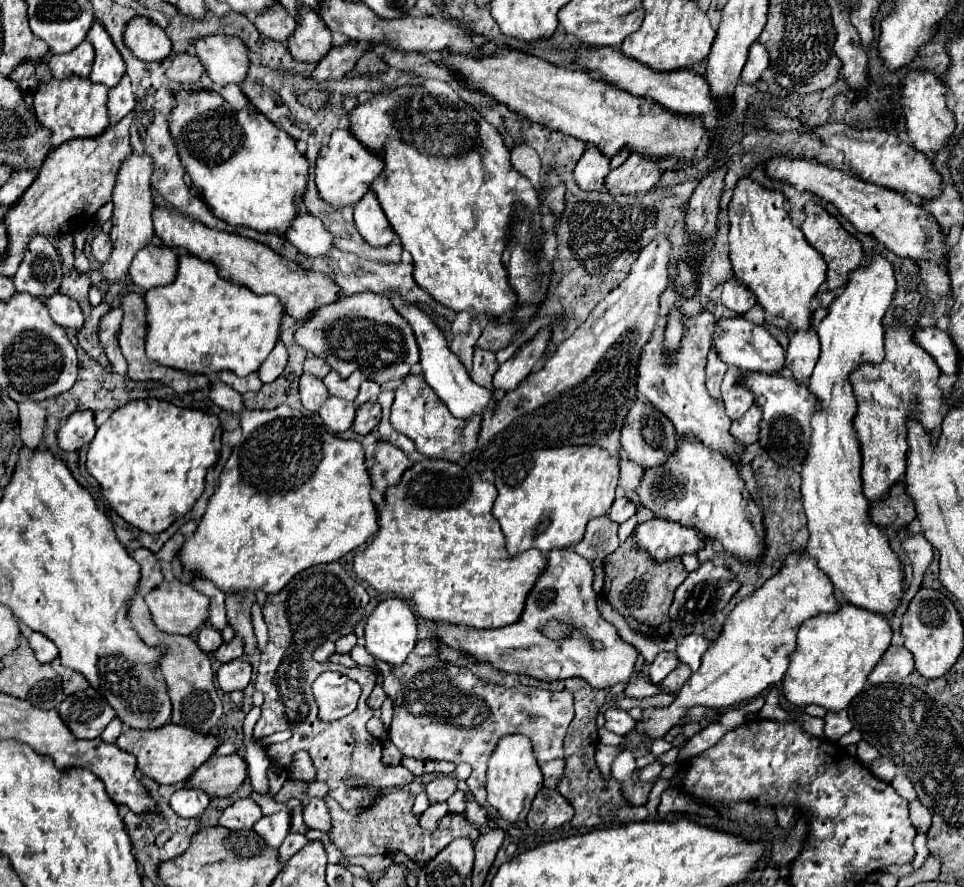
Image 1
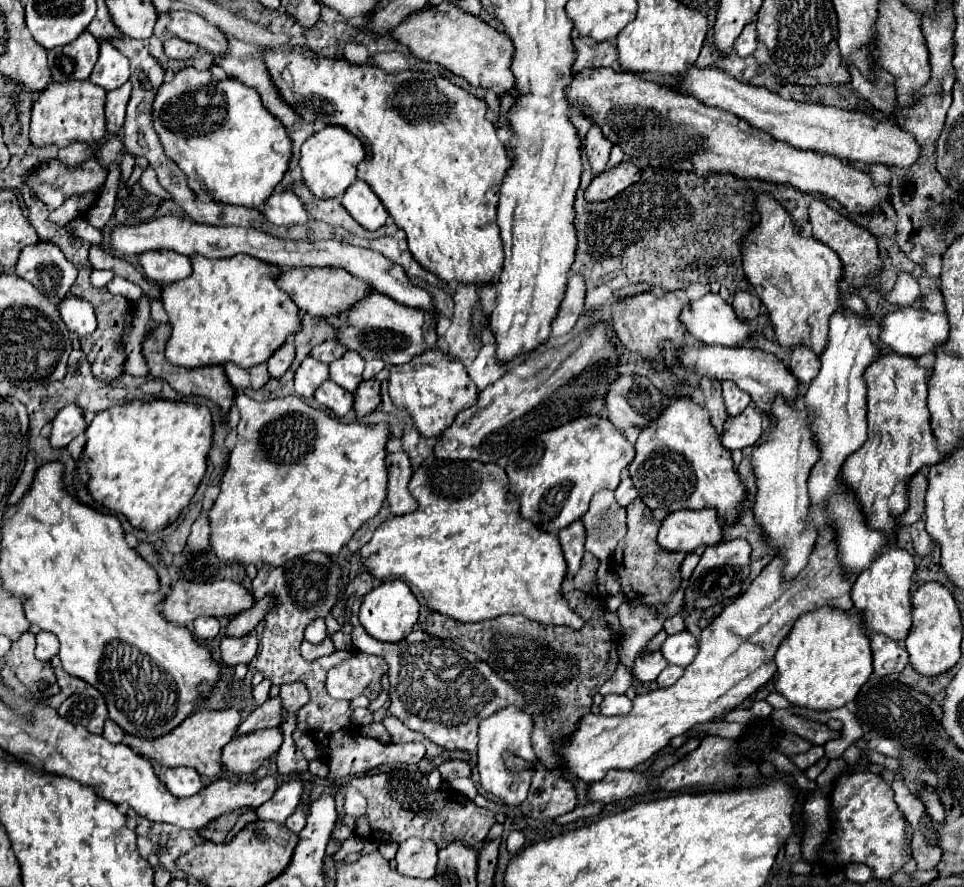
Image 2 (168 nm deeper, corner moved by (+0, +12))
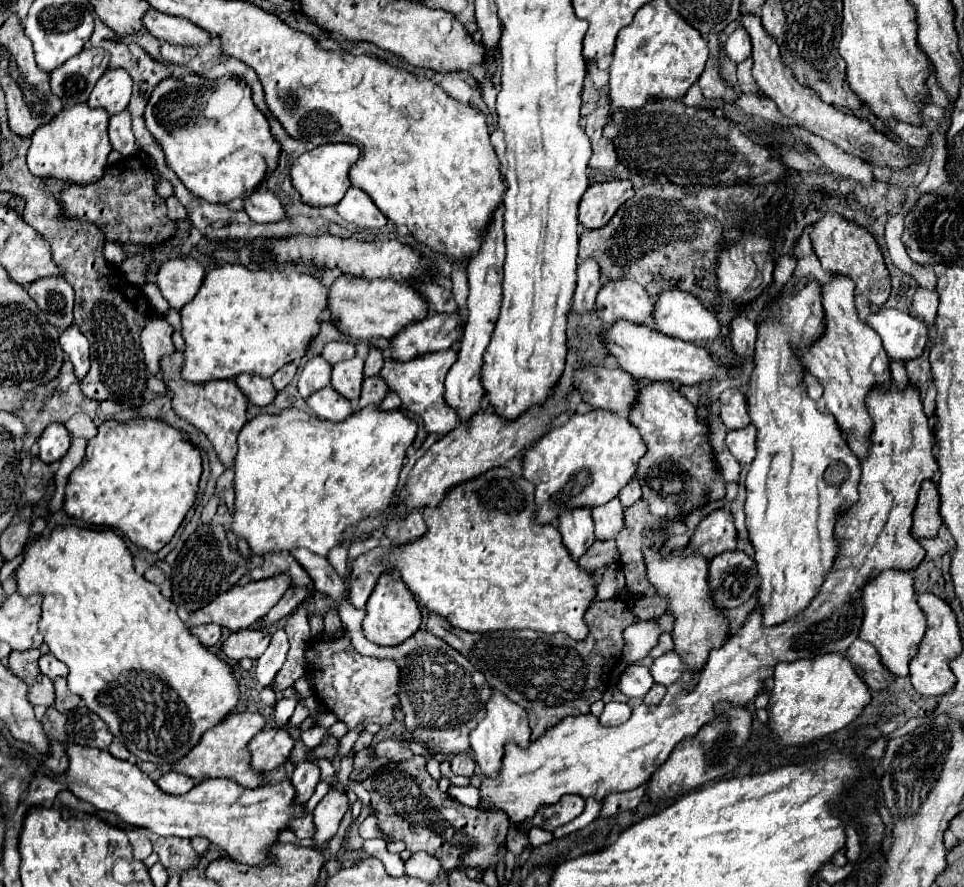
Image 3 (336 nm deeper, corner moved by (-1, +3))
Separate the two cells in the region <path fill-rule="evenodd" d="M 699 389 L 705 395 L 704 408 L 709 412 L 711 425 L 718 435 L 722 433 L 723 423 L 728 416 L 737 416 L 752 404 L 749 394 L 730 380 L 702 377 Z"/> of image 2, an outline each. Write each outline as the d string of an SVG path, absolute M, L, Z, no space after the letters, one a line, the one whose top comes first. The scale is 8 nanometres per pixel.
M702 377L699 382L699 389L705 395L704 408L709 412L711 425L715 427L718 435L720 435L723 430L723 423L728 417L722 396L722 381Z
M730 380L722 381L722 396L728 416L737 416L752 404L749 394Z

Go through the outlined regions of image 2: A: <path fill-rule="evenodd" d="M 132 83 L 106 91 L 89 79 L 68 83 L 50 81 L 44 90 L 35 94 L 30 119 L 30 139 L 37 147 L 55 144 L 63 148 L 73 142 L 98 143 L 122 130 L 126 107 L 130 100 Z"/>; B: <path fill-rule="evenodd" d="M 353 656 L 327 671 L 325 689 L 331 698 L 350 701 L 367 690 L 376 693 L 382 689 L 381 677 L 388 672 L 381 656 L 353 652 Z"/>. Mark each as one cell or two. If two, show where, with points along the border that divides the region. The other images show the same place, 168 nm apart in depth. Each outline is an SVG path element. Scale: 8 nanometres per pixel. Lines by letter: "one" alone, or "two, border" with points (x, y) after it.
A: two, border (106, 91), (104, 114), (107, 135)
B: one

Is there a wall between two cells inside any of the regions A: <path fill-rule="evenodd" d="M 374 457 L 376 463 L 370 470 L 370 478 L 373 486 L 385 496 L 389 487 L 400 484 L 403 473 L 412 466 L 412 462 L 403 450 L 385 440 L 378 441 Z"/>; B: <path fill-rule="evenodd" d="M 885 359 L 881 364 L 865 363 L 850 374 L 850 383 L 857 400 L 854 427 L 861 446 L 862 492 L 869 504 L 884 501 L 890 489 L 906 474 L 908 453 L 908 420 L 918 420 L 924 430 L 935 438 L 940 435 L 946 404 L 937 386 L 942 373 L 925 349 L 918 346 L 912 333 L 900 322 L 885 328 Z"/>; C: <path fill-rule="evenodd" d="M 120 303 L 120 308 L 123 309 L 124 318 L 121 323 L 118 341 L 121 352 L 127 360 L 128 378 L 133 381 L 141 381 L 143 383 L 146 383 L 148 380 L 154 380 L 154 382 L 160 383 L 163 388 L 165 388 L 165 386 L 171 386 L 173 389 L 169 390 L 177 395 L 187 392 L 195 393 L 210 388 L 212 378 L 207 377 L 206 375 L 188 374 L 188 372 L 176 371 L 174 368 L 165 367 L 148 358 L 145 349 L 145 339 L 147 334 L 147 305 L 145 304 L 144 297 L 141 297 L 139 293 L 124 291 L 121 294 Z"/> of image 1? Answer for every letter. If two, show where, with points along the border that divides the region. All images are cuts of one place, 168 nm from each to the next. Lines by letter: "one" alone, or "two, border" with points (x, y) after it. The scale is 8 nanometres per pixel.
A: one
B: one
C: one

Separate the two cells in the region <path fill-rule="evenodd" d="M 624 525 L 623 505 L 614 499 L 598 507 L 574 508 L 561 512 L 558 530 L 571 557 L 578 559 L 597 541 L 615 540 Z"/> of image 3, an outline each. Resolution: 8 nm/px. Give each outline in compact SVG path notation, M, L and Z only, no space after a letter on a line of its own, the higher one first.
M618 496L605 503L605 505L593 507L591 510L596 540L615 540L617 533L621 532L624 525L623 505L618 500Z
M574 508L561 512L558 517L562 542L576 562L596 542L591 513L590 508Z

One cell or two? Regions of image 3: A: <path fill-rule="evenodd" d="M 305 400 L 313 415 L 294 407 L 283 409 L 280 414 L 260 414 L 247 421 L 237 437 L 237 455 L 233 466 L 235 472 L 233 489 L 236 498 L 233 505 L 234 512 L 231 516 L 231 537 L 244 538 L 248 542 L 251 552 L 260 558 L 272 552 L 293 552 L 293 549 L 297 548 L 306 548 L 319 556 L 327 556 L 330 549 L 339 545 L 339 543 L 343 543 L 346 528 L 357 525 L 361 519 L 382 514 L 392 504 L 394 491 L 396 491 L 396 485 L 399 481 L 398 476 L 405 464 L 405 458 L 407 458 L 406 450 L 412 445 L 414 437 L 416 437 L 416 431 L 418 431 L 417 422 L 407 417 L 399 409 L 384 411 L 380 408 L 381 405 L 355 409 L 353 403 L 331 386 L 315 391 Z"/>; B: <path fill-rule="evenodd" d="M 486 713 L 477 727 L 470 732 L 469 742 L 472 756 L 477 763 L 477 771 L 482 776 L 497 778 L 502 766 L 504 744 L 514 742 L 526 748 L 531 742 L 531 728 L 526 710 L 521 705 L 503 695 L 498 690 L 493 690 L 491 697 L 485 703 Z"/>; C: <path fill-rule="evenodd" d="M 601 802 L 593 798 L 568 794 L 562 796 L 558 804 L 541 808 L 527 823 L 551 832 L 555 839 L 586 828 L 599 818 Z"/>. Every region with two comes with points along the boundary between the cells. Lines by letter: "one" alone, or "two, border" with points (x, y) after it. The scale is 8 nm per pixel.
A: two, border (354, 408), (341, 421), (326, 420), (313, 414)
B: one
C: two, border (585, 800), (584, 807), (578, 816), (557, 826), (552, 831)

